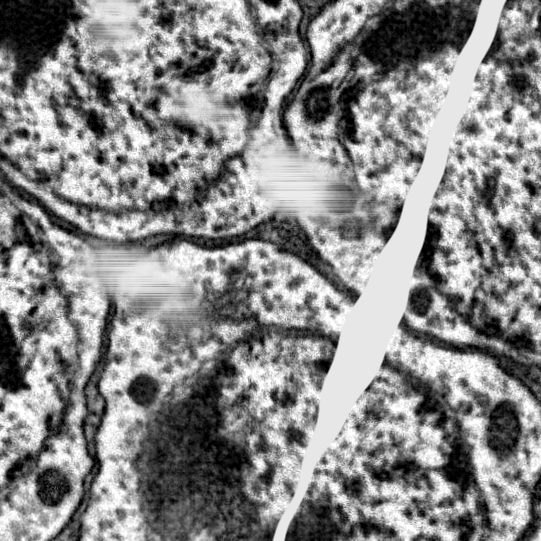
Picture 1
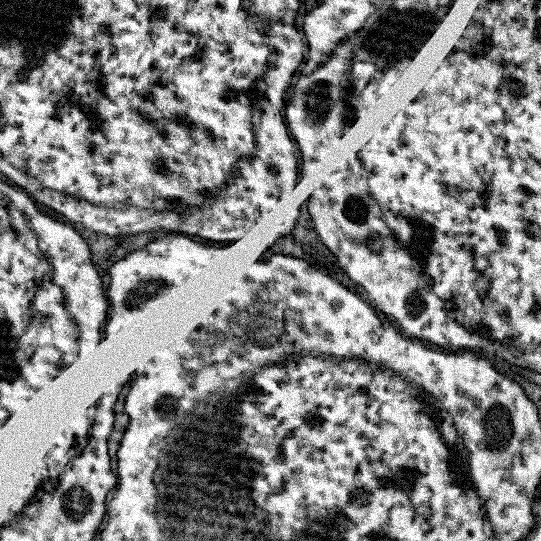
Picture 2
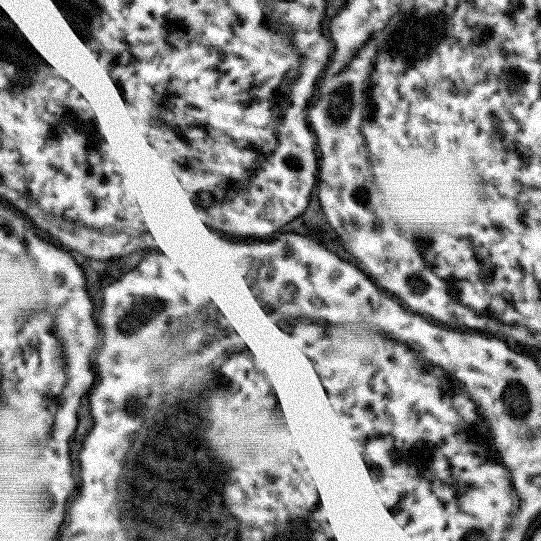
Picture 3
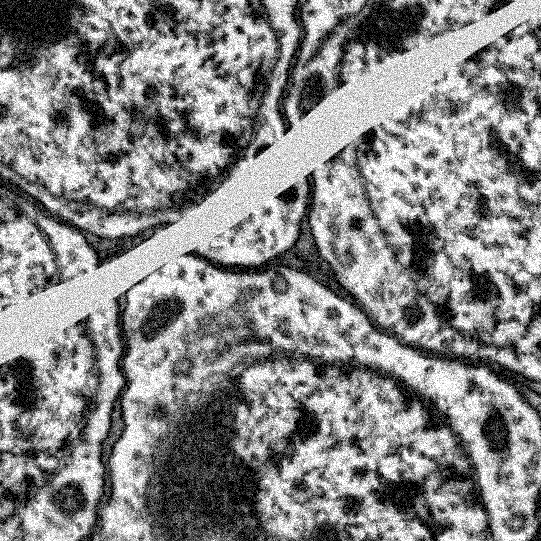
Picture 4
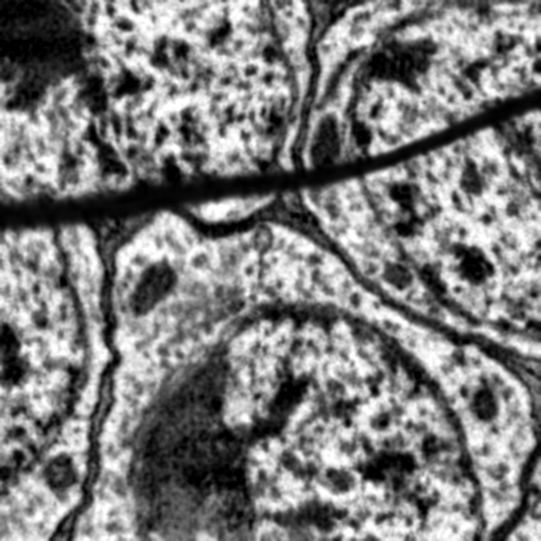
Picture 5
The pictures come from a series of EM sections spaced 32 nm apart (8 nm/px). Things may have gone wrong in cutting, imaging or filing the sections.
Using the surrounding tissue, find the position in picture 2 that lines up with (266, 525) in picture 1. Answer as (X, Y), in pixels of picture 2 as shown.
(280, 535)

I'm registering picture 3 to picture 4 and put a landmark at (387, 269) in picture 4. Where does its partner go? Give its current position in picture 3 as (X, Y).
(389, 239)

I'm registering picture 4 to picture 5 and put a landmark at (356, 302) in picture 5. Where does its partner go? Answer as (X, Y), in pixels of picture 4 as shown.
(374, 351)

